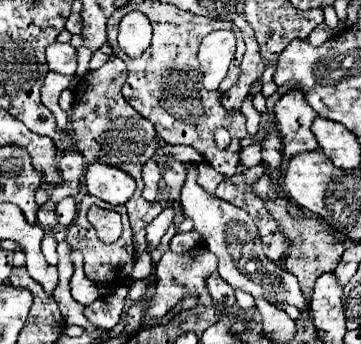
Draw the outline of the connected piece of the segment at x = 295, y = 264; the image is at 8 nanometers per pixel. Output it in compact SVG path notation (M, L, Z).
M263 175L255 184L253 184L253 190L259 195L261 200L265 200L265 206L269 208L269 212L273 214L273 218L279 222L279 226L283 228L283 232L289 236L291 240L291 248L289 248L289 254L285 256L285 264L287 264L287 270L297 276L299 280L299 286L301 286L301 292L303 296L307 296L307 302L311 300L311 292L313 292L313 284L315 280L325 274L325 272L333 272L343 256L343 250L345 250L345 244L341 240L337 240L331 232L325 230L325 226L315 220L315 218L309 218L309 216L291 216L287 214L287 204L289 204L289 196L285 194L281 188L277 190L279 192L279 198L277 200L269 200L268 194L272 188L271 180L268 176Z

